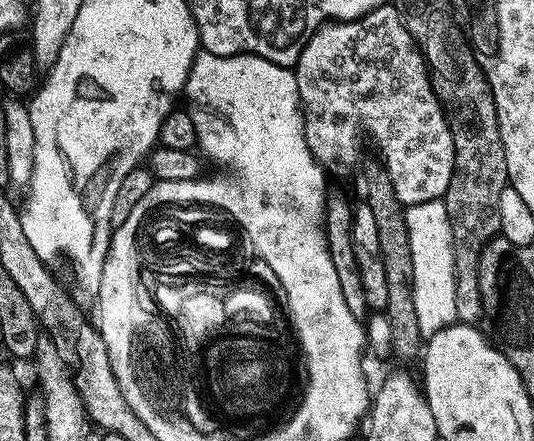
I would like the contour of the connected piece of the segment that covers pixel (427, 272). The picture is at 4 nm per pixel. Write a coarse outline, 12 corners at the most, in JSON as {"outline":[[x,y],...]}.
{"outline":[[445,203],[405,209],[420,338],[456,324]]}

